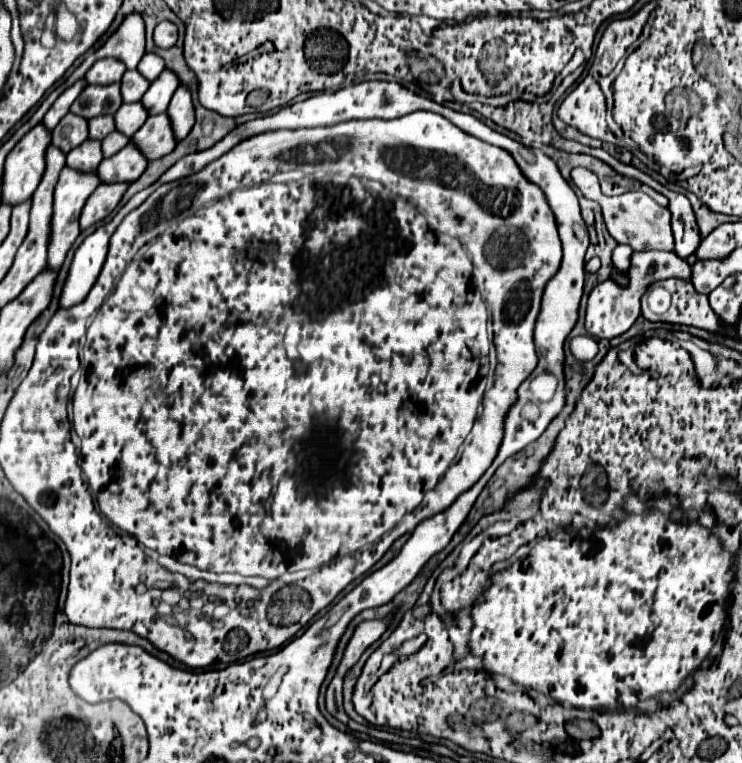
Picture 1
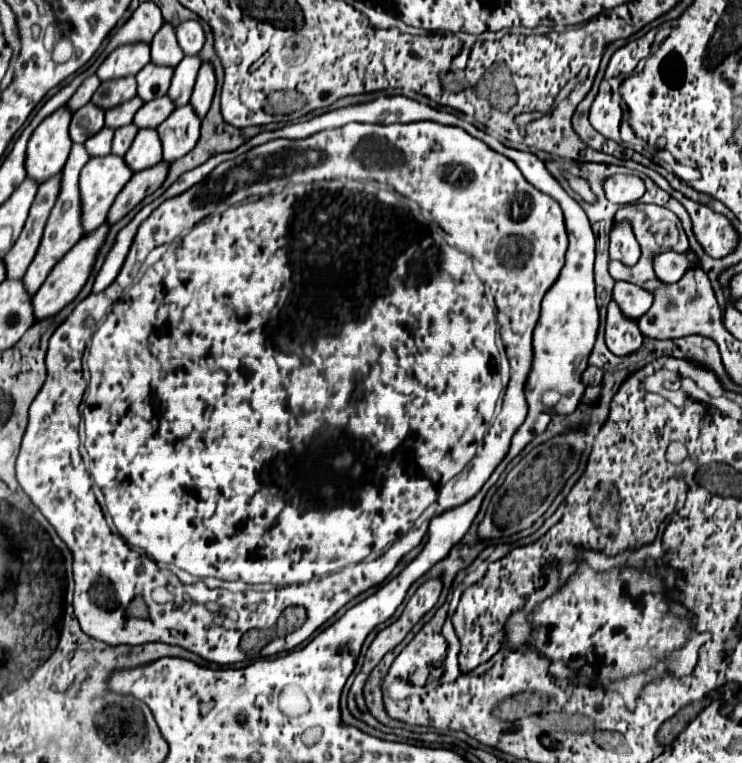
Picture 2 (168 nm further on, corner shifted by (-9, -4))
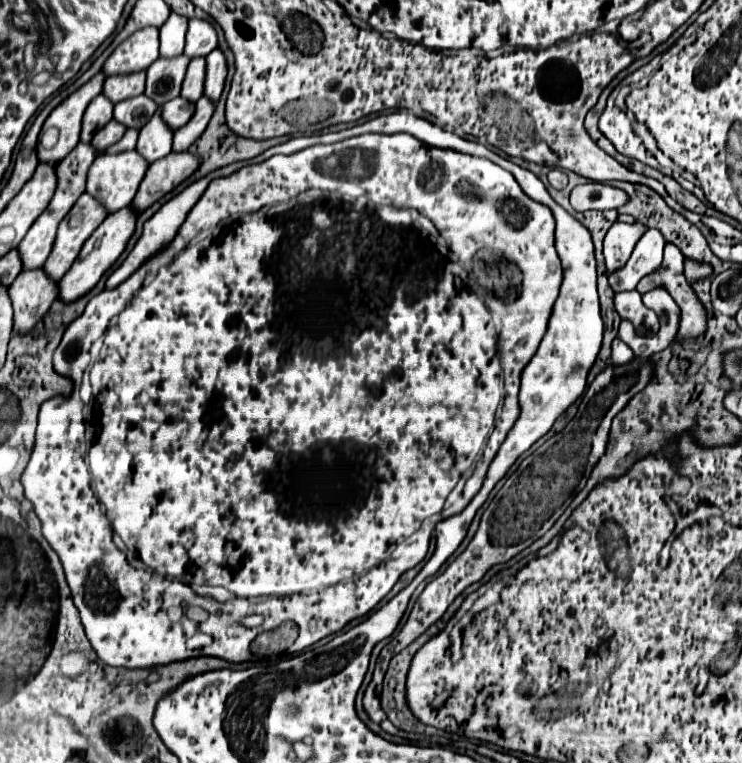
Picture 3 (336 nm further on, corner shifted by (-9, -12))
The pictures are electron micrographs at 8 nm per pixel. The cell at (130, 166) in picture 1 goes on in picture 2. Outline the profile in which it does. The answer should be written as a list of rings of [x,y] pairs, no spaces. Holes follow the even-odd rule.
[[[140,129],[132,147],[126,153],[126,163],[132,171],[148,169],[162,161],[162,143],[156,129]]]

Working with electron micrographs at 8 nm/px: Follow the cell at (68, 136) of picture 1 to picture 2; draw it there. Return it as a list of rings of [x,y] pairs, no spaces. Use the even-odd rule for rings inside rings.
[[[86,103],[80,107],[70,123],[70,137],[74,143],[84,143],[88,137],[104,127],[104,109],[96,103]]]

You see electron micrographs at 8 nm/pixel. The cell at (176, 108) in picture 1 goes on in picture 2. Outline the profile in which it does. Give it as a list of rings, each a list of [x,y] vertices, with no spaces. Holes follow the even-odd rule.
[[[204,61],[202,67],[200,67],[196,85],[194,85],[192,99],[190,99],[190,103],[194,105],[198,117],[204,117],[206,111],[210,109],[214,91],[216,91],[216,75],[214,75],[214,67],[212,67],[210,61]]]

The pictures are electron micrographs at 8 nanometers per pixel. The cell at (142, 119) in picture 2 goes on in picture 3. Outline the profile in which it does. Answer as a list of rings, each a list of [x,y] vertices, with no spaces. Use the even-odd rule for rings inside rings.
[[[176,97],[174,101],[168,101],[162,107],[162,119],[170,129],[178,129],[182,127],[194,113],[194,103],[192,103],[192,111],[190,111],[190,103],[184,101],[182,97]]]

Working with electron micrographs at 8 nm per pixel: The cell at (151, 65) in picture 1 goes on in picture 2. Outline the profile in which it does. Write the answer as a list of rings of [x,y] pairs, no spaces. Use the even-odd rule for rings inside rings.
[[[164,23],[152,41],[152,61],[158,65],[176,67],[182,61],[182,57],[184,57],[184,53],[176,41],[174,25]]]

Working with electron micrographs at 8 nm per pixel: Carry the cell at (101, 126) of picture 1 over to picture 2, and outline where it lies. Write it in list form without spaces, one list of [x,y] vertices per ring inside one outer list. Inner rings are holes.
[[[136,95],[132,97],[130,101],[124,101],[120,105],[116,105],[114,109],[108,109],[106,111],[106,127],[112,127],[112,129],[118,129],[118,127],[124,127],[124,125],[130,125],[136,111],[144,105],[144,101]]]

